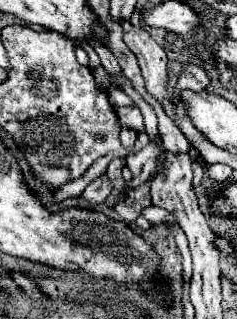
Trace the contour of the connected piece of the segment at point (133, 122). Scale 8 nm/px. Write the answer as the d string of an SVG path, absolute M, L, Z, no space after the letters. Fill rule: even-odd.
M138 107L118 109L118 119L120 119L120 125L126 125L126 127L136 129L136 131L144 131L144 117L142 117Z

